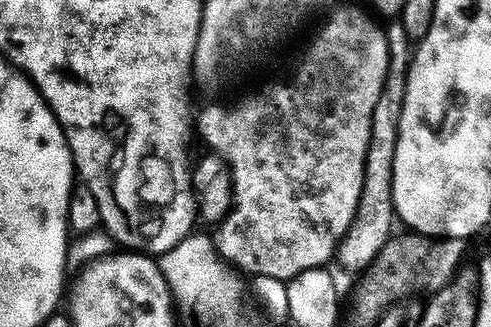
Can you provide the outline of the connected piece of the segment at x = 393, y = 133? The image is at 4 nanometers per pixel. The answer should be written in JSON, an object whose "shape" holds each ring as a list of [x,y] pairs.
{"shape":[[[394,18],[391,20],[394,21],[390,25],[387,23],[384,28],[390,61],[388,62],[388,70],[386,71],[386,81],[380,90],[380,98],[376,102],[376,110],[372,110],[372,130],[370,131],[368,150],[364,158],[364,182],[362,183],[360,202],[356,206],[354,220],[350,223],[341,243],[338,244],[338,251],[336,253],[337,263],[342,263],[350,272],[358,272],[361,268],[365,268],[366,270],[371,267],[373,260],[378,257],[380,250],[392,235],[390,223],[395,223],[396,220],[394,199],[392,198],[392,178],[394,177],[394,159],[396,158],[396,142],[398,141],[398,123],[400,122],[400,114],[404,106],[406,75],[410,69],[410,57],[412,55],[412,37],[406,32],[401,19]]]}

